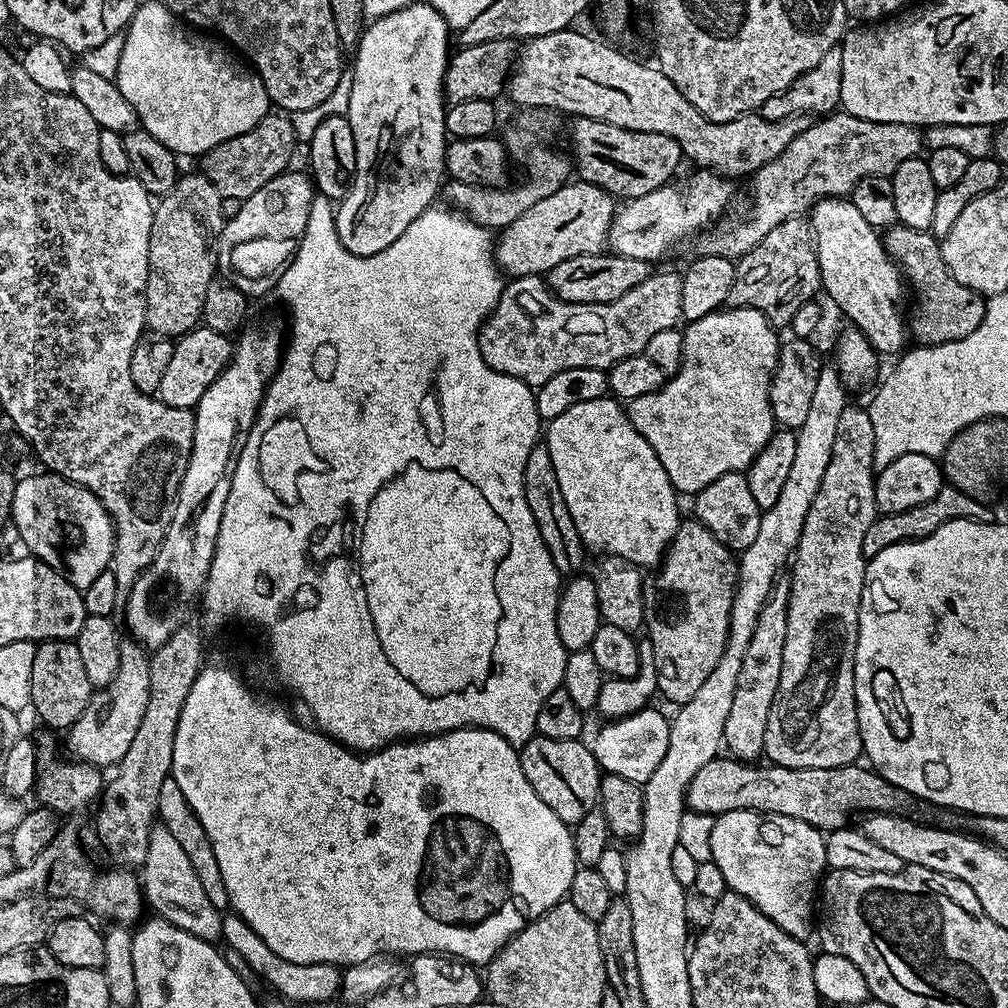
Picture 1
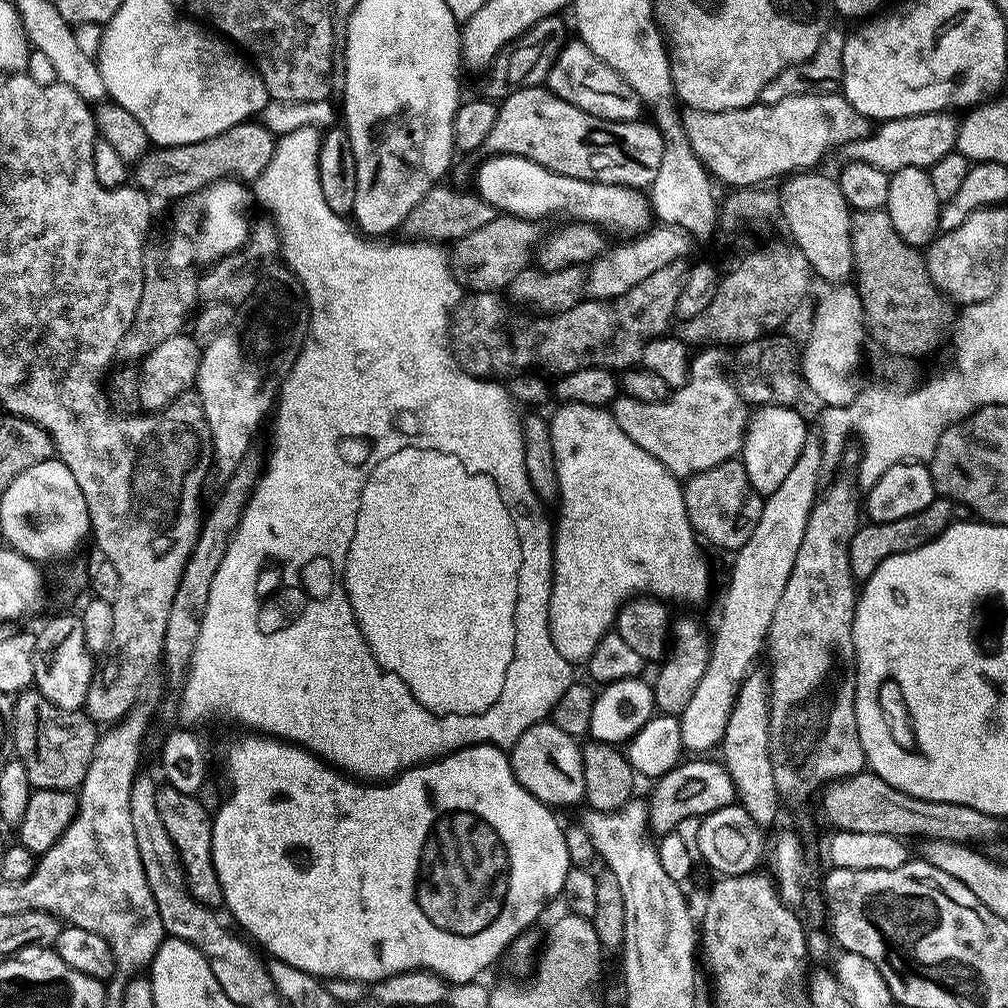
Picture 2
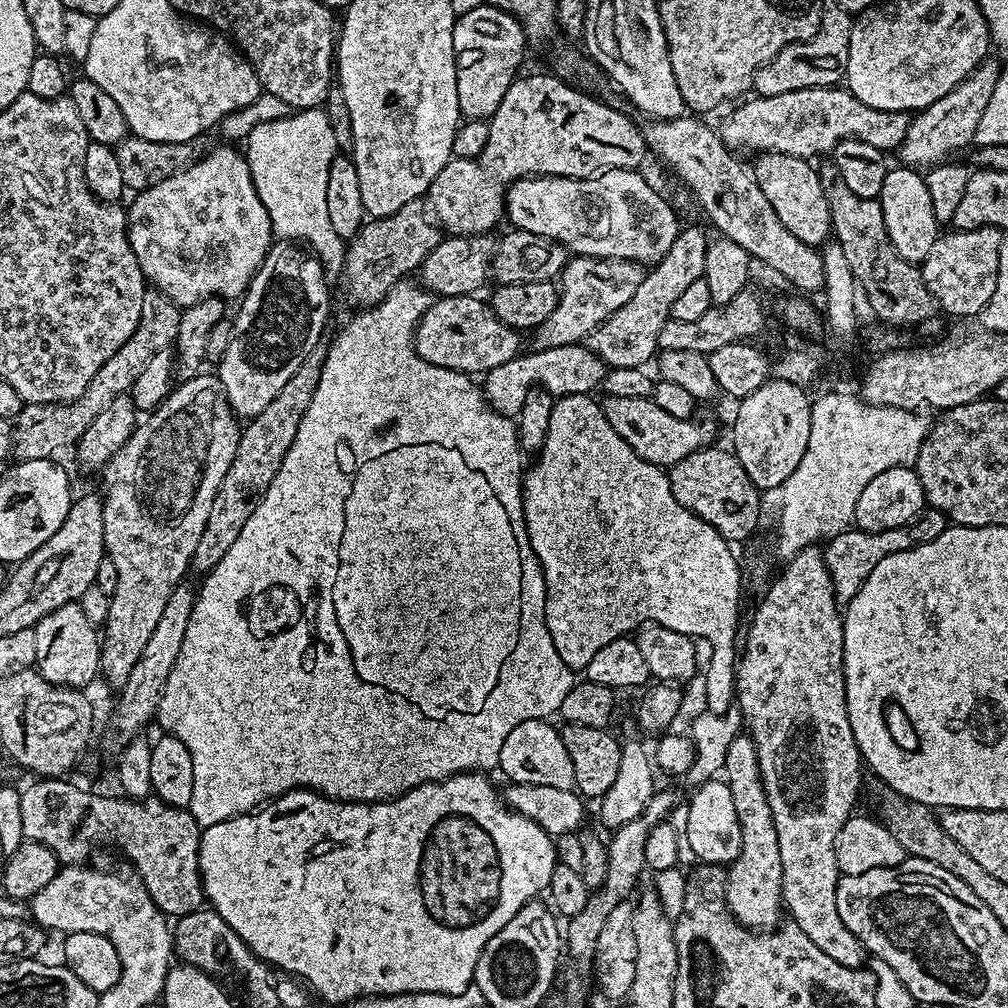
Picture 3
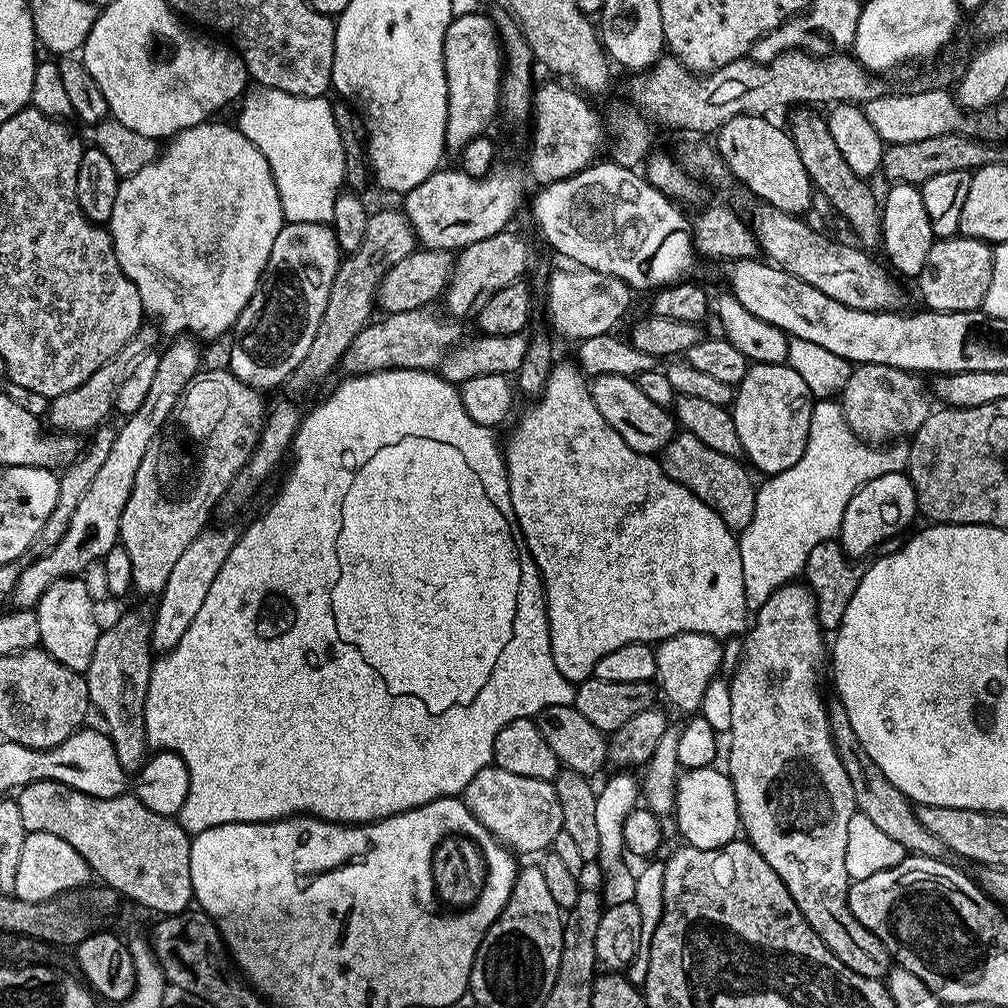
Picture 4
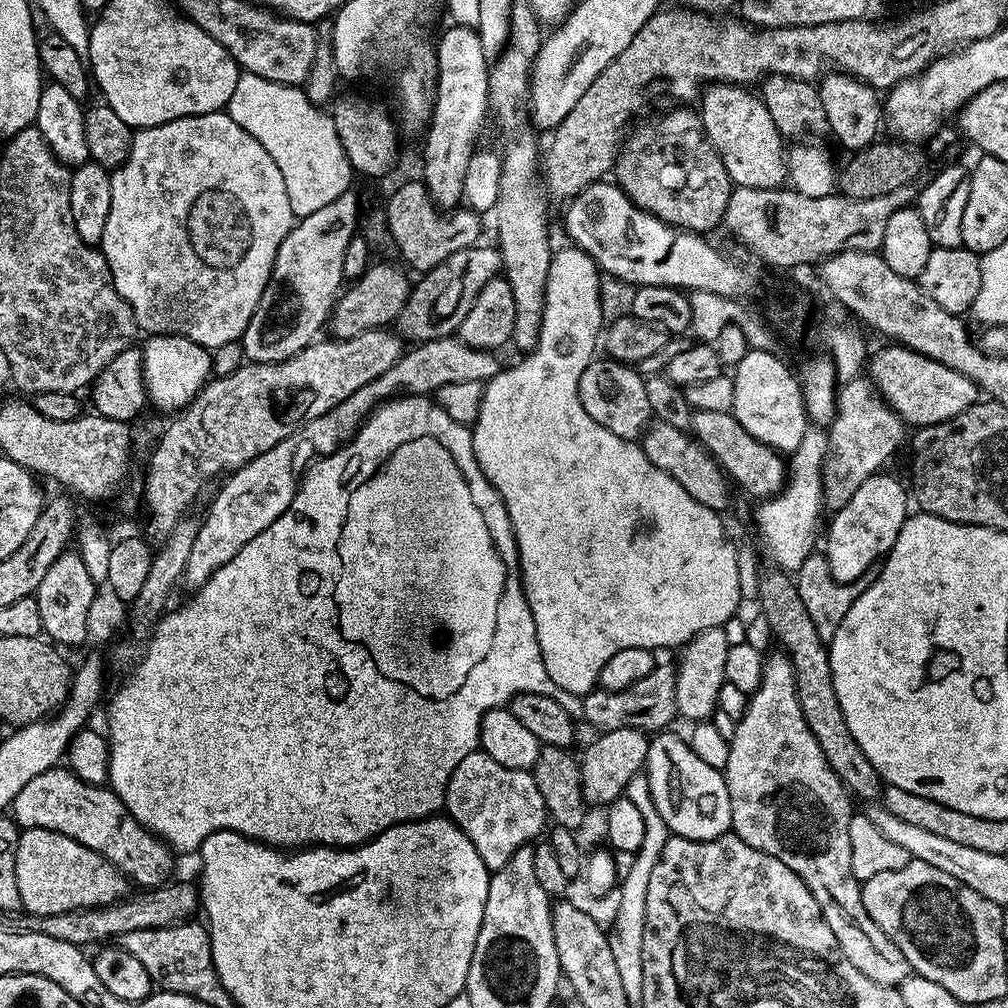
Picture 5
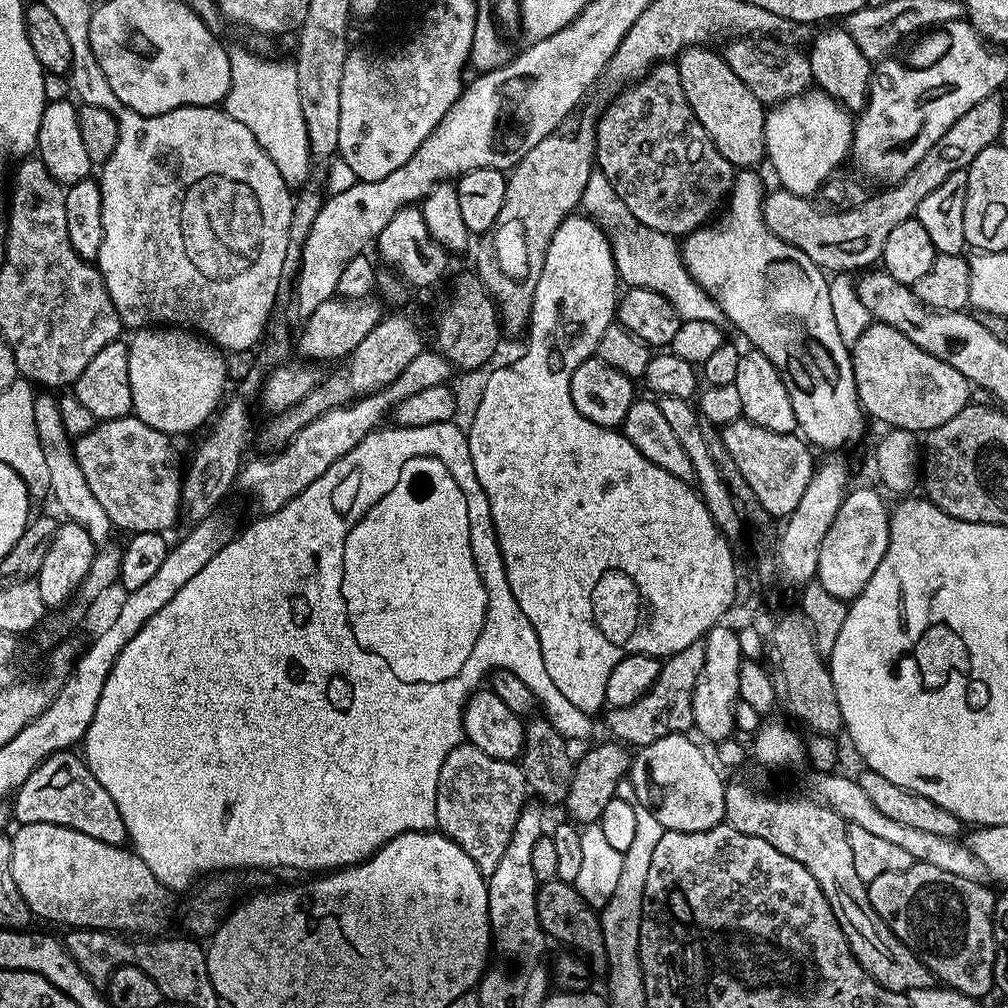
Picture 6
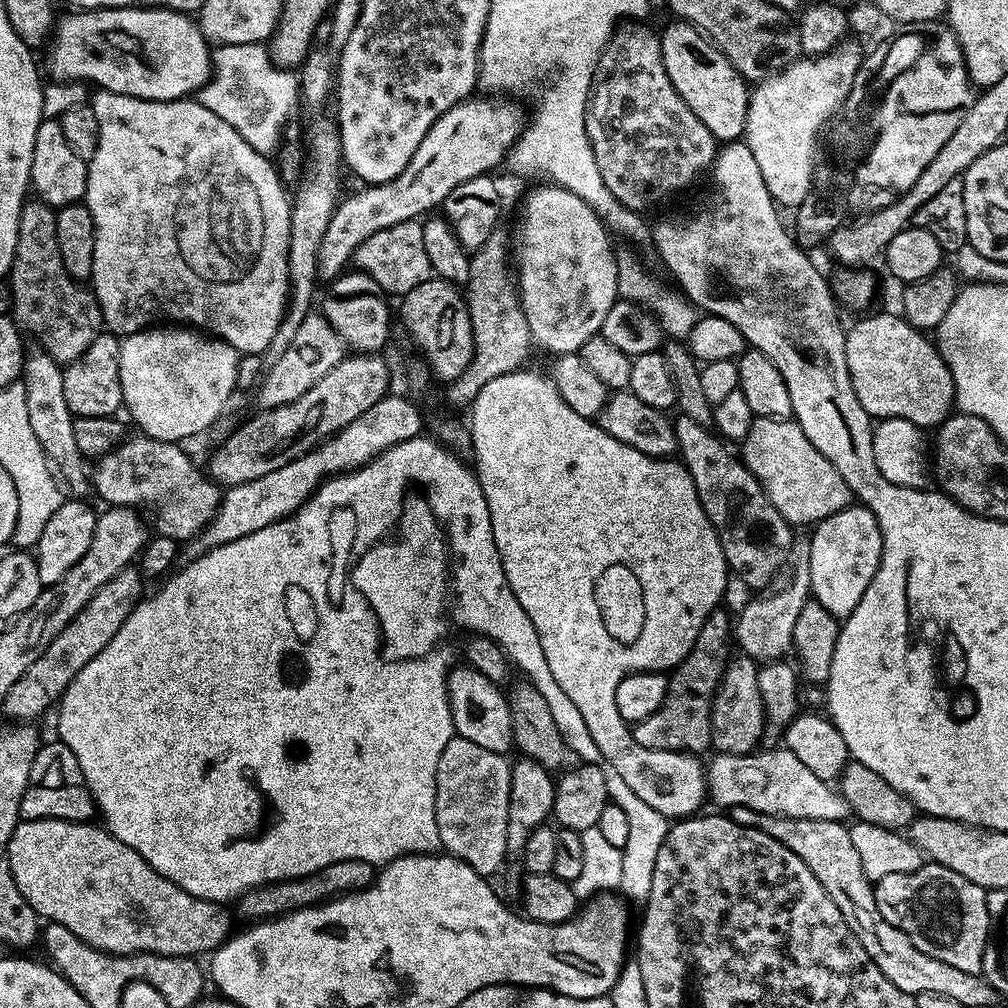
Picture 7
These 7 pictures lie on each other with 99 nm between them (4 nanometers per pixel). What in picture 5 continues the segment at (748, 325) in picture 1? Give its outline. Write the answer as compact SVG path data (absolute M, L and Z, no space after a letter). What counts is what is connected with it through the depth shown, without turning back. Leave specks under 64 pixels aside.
M593 358L590 366L582 370L578 398L582 406L586 406L586 414L590 414L598 426L606 426L606 430L610 430L610 434L618 434L618 438L636 440L653 419L650 398L646 398L644 376L635 367L619 364L617 360L600 359Z

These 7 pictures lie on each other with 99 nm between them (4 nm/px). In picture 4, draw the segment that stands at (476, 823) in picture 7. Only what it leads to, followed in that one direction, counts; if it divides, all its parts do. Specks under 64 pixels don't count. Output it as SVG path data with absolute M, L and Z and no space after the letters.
M489 766L470 778L462 799L478 822L490 830L492 837L516 854L543 853L551 849L556 835L564 831L562 802L558 800L558 790L551 780L526 778L526 774L510 774L510 770Z

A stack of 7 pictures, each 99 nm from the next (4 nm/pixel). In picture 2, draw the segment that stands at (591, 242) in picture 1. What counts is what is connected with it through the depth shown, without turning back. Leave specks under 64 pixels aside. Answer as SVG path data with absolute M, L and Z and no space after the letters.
M497 214L487 226L466 234L466 238L455 241L454 268L459 279L473 293L503 293L518 278L518 274L529 271L534 253L542 239L541 225L534 220L523 220L517 216Z

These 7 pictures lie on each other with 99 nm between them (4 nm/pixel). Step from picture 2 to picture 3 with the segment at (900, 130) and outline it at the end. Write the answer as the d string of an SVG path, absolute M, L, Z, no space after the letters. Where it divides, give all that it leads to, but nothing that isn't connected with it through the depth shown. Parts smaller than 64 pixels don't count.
M995 58L983 60L974 71L958 86L950 90L943 98L938 98L930 106L921 108L911 117L904 141L900 143L898 155L901 165L917 170L927 169L947 161L951 152L964 148L975 141L978 122L982 122L982 114L986 114L986 106L990 106L990 98L994 94L994 86L998 86L1001 61Z

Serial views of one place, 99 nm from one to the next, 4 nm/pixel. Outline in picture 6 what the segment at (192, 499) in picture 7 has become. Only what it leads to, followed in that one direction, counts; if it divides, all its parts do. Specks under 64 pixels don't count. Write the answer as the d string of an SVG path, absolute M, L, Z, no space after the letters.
M129 414L113 420L102 420L85 436L75 437L74 453L76 462L82 468L82 475L86 478L86 486L102 510L110 518L113 529L124 531L124 534L133 532L163 532L167 533L182 516L180 506L182 468L176 465L176 452L172 449L169 433L159 432L146 422L142 422L135 414Z

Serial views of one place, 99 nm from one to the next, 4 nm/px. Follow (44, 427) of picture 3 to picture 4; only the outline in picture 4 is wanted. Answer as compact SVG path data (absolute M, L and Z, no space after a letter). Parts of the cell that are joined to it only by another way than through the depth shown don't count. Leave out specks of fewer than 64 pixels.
M155 323L141 324L134 338L130 338L130 342L126 342L126 346L122 346L118 354L114 354L114 358L98 366L98 370L94 370L94 374L90 374L90 378L86 378L82 386L74 390L66 390L66 394L58 394L54 397L48 405L47 423L60 434L88 434L99 428L108 420L108 415L113 415L116 391L120 383L124 381L126 373L141 356L153 351L160 339L162 339L162 333Z

